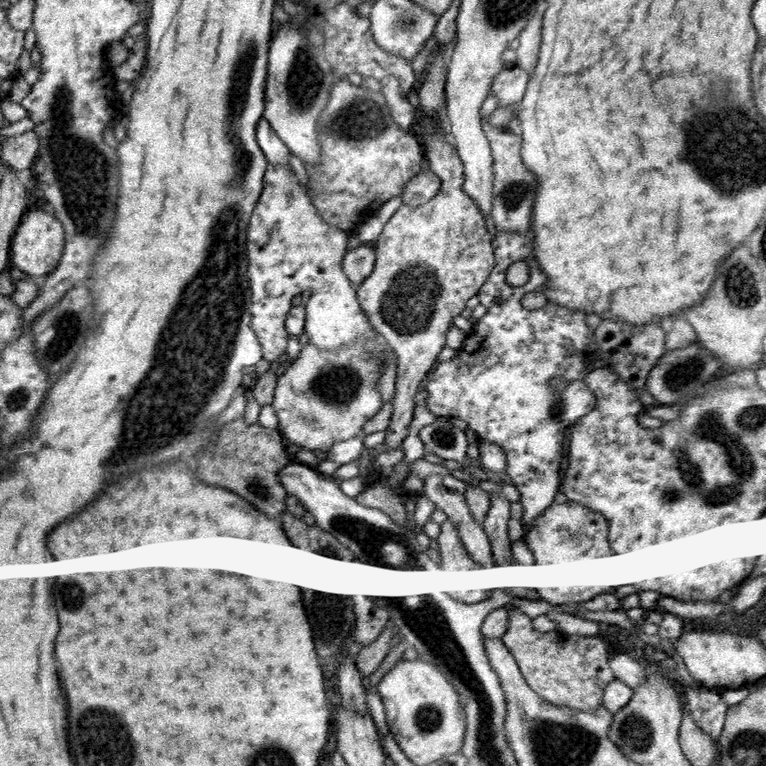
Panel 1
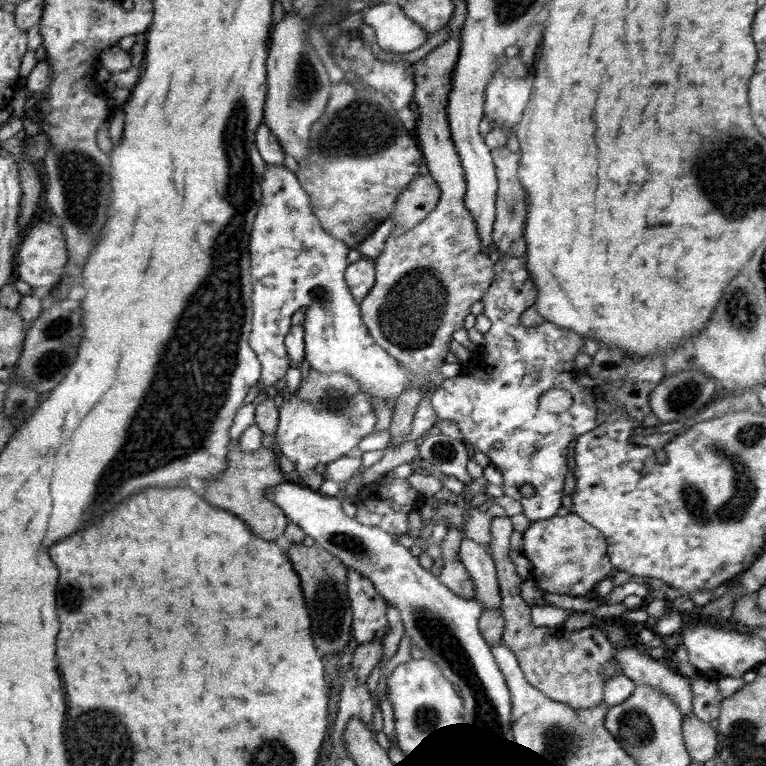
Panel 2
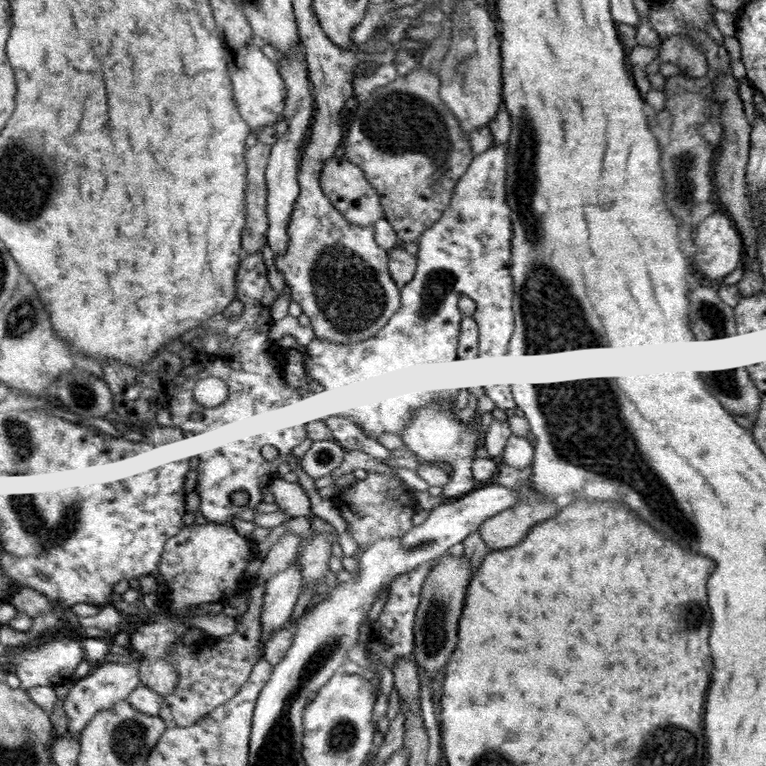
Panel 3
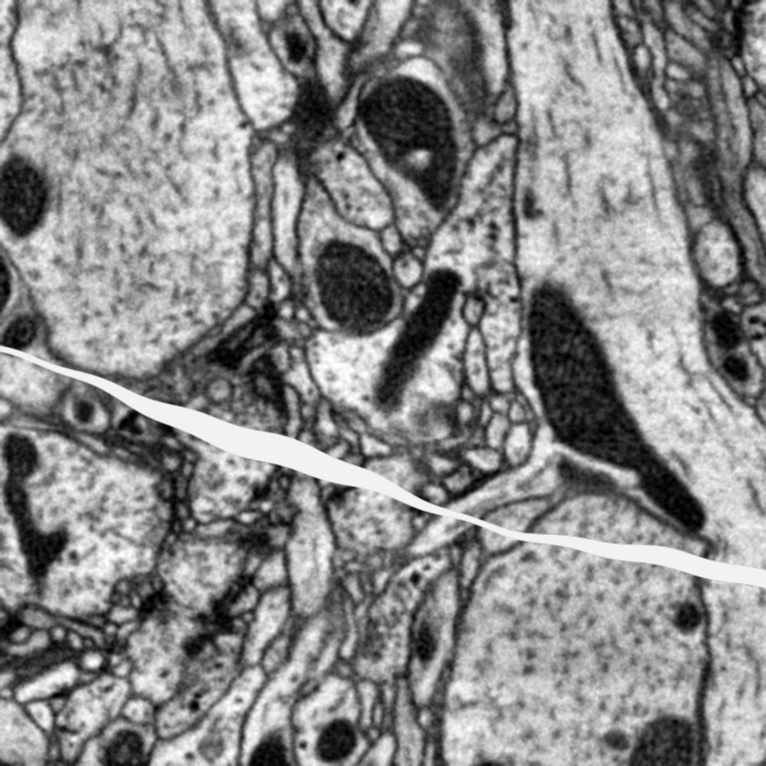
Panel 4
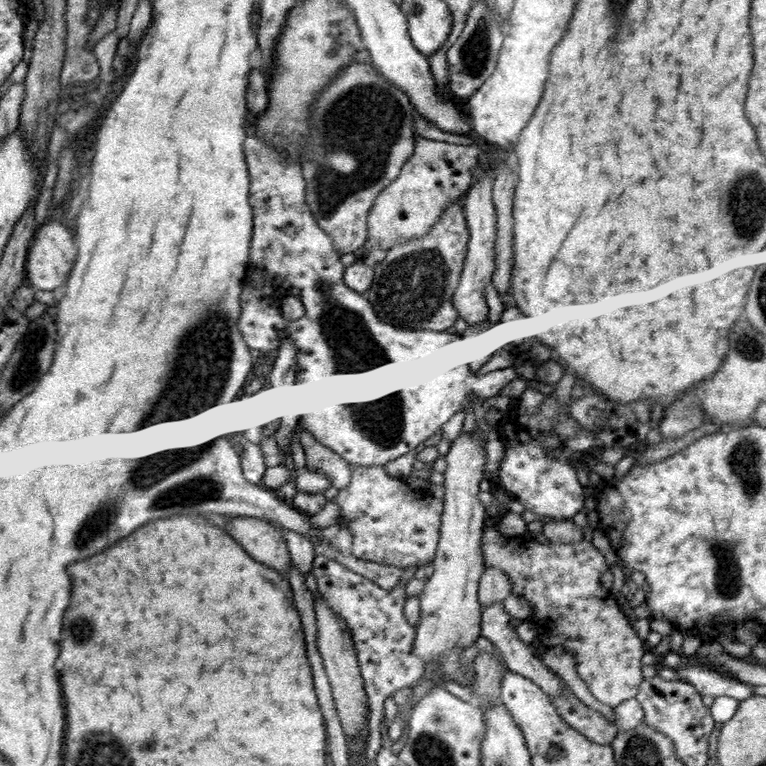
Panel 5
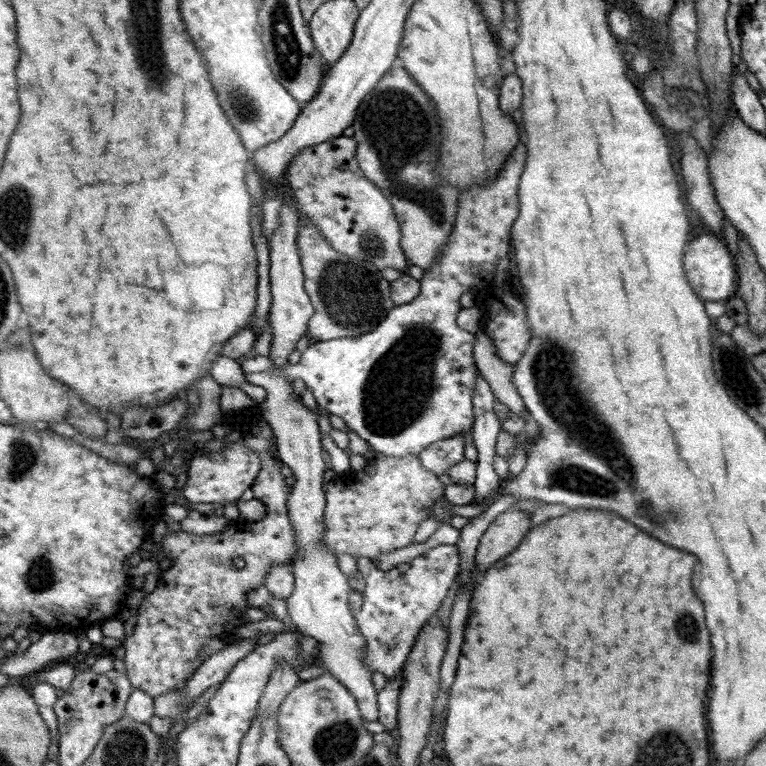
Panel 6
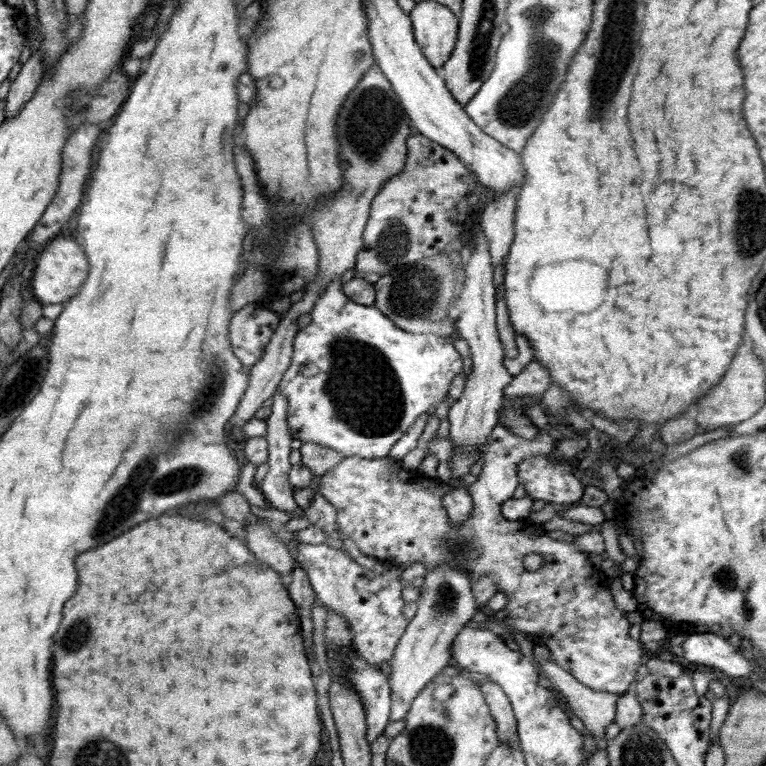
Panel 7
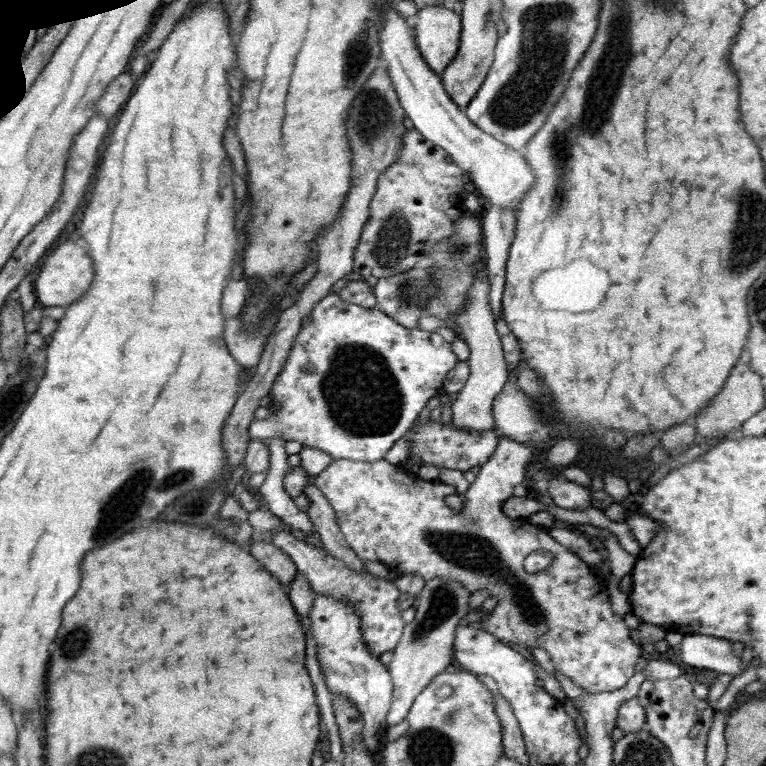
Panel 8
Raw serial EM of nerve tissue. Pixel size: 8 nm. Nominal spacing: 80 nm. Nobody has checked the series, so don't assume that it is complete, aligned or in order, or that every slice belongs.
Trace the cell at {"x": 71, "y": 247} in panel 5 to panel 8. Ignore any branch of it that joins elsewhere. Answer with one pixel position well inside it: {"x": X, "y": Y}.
{"x": 67, "y": 274}

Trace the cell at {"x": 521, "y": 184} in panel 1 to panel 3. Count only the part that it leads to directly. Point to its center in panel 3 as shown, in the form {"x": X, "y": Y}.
{"x": 254, "y": 238}

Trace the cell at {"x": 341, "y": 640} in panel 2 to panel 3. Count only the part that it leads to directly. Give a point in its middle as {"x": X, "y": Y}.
{"x": 443, "y": 592}

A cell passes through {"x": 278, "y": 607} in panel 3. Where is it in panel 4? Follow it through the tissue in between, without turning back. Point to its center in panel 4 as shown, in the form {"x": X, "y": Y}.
{"x": 266, "y": 620}

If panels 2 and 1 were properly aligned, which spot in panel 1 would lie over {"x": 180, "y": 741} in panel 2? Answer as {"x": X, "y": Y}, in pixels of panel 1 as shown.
{"x": 180, "y": 748}

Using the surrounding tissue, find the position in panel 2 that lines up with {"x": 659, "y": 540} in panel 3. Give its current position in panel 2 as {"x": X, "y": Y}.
{"x": 108, "y": 530}

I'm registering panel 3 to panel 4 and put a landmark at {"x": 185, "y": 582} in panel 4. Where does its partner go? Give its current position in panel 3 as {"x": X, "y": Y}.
{"x": 190, "y": 578}

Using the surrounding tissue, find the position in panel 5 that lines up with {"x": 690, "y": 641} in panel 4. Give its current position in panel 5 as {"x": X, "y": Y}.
{"x": 77, "y": 646}

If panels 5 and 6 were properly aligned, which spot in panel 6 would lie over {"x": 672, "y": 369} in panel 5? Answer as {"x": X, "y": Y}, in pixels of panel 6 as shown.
{"x": 94, "y": 364}

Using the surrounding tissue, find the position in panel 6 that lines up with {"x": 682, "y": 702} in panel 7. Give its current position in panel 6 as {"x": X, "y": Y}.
{"x": 83, "y": 702}

